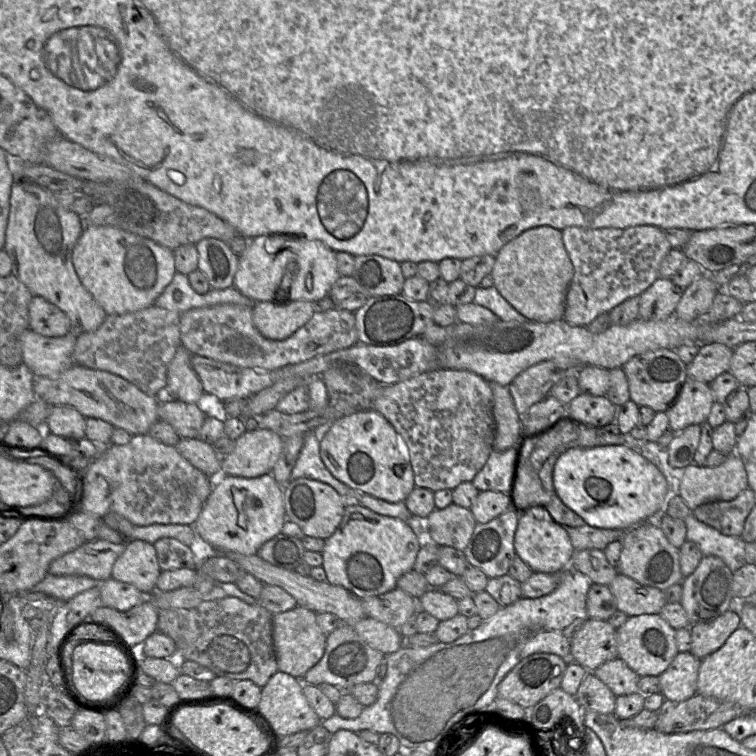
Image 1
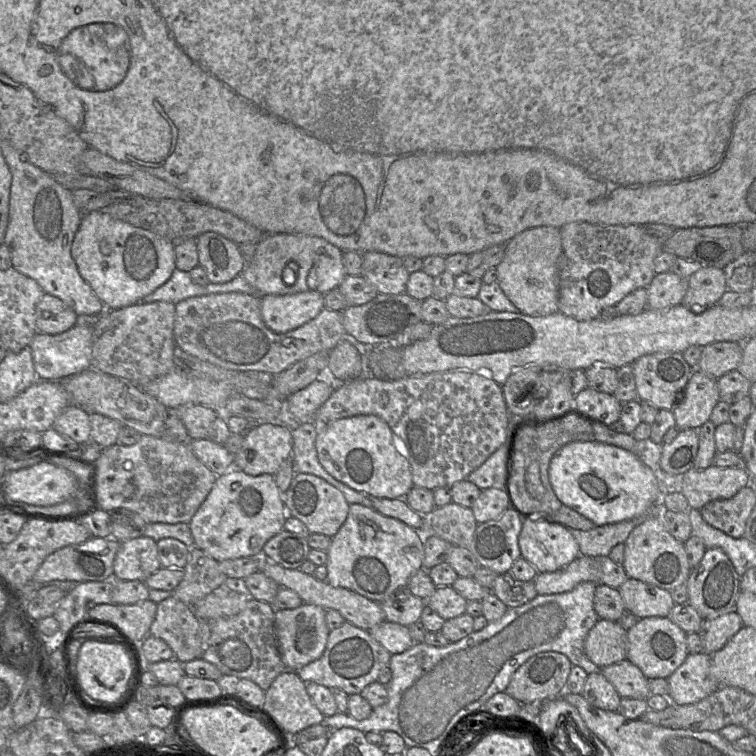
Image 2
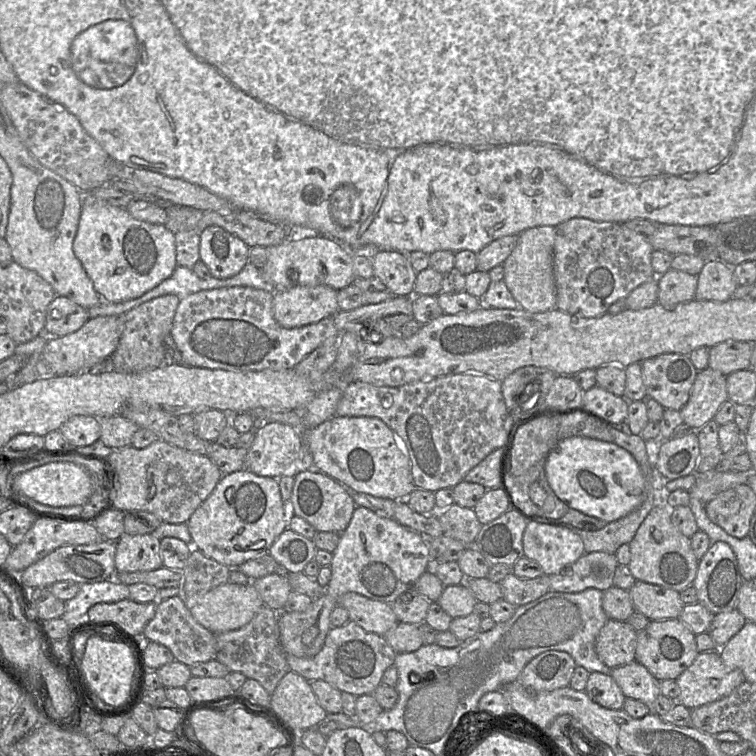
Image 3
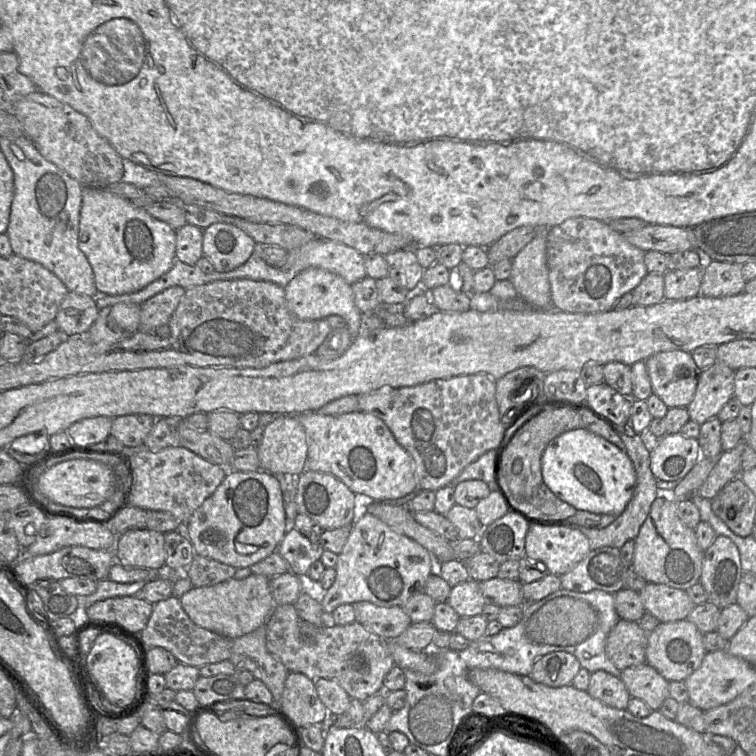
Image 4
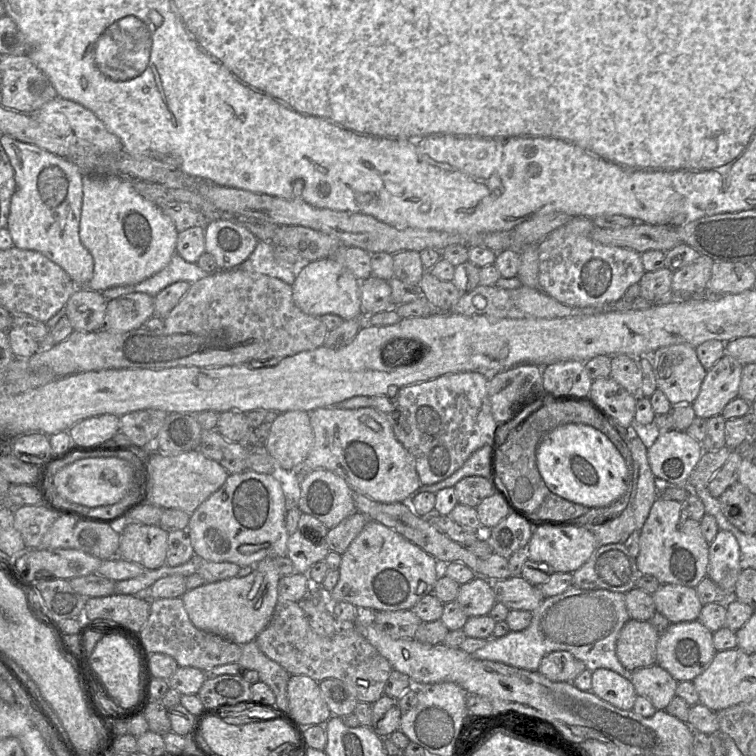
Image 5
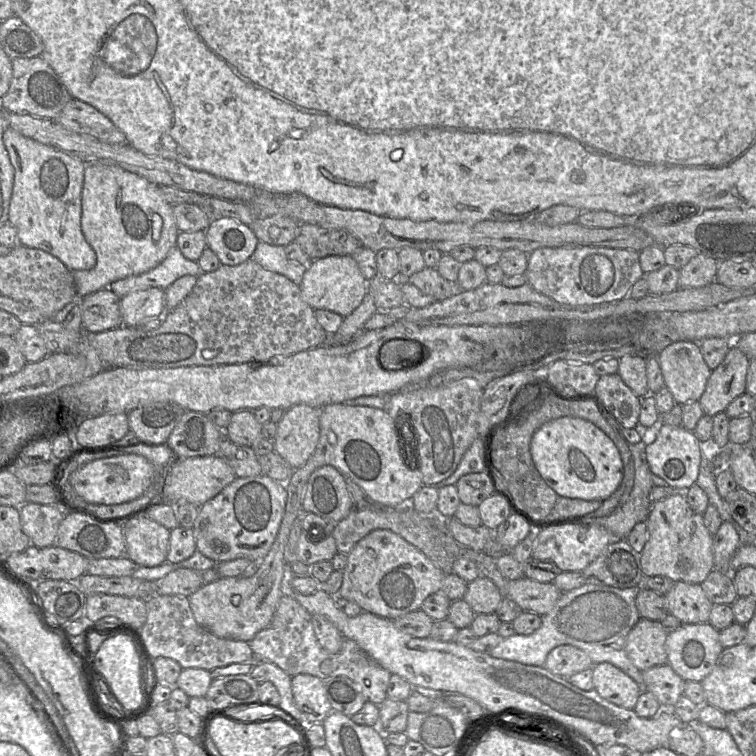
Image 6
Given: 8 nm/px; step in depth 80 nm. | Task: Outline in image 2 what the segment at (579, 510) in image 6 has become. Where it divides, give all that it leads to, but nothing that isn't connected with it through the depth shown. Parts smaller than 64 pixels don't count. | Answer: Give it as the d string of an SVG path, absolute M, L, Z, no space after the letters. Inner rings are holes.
M574 414L566 415L538 429L524 427L518 433L510 480L510 493L512 501L520 510L553 514L562 506L551 487L548 468L552 456L562 446L574 441L595 441L593 424Z

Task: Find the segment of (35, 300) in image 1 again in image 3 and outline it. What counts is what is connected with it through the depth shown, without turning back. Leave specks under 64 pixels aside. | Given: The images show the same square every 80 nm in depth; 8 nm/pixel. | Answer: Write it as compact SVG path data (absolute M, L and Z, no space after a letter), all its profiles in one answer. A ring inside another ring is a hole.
M56 296L46 312L44 332L49 337L62 337L78 331L88 320L88 309L64 296Z

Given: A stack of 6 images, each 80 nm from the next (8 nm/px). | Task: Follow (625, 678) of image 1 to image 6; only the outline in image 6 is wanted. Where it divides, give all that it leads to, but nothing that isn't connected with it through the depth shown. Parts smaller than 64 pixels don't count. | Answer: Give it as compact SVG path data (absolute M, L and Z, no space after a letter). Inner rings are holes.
M666 663L642 671L645 690L661 704L662 709L672 709L683 695L685 680Z

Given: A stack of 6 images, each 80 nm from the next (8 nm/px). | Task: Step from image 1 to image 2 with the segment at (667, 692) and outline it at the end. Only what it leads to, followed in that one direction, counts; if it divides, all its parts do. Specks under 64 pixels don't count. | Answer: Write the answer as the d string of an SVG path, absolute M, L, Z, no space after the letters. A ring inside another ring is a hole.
M689 653L667 678L670 702L675 705L693 704L714 693L719 685L711 678L710 664L711 655Z

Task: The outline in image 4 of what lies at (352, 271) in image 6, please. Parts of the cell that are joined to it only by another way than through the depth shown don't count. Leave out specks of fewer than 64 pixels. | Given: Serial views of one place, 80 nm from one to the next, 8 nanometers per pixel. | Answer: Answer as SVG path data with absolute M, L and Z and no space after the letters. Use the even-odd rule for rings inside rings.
M311 267L297 273L284 287L287 307L301 320L326 319L331 315L340 315L347 322L347 329L355 339L361 334L362 312L356 306L352 286L339 275L322 268Z

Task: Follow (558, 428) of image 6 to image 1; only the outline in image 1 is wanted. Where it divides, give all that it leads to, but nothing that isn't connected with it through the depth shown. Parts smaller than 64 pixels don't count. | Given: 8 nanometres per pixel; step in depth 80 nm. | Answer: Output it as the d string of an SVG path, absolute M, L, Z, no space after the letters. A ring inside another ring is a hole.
M605 445L590 448L569 448L561 453L557 458L553 468L552 479L555 493L561 499L561 501L569 509L578 514L585 521L586 525L597 528L632 529L640 523L644 523L646 519L654 515L660 509L667 492L667 481L661 471L642 455L623 445Z

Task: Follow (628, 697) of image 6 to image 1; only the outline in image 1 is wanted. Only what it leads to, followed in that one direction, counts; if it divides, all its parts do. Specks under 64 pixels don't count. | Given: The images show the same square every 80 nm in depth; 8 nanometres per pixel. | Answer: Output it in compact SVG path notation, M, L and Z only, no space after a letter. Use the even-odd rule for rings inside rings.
M593 672L586 674L574 697L583 711L614 714L616 696Z

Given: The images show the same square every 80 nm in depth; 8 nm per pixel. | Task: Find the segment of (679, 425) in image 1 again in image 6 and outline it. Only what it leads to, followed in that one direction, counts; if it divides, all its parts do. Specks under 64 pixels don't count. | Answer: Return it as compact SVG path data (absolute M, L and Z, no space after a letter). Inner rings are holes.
M732 344L722 362L711 371L705 390L698 400L704 414L714 416L723 412L735 398L746 393L750 360Z

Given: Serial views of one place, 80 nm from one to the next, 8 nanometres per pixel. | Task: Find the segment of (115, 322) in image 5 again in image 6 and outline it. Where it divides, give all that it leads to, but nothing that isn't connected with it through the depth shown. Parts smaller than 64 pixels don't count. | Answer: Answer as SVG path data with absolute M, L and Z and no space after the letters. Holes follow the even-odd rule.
M149 288L131 292L120 299L123 325L135 327L146 320L162 318L166 312L165 291Z

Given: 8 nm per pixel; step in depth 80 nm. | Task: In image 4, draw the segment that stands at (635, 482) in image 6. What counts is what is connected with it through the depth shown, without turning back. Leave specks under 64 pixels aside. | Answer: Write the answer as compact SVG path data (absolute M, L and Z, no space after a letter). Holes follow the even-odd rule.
M617 433L617 447L626 451L632 461L636 474L635 488L624 511L619 516L614 516L611 514L597 514L577 510L574 515L560 520L562 525L581 531L587 537L591 550L601 547L620 549L628 540L635 539L641 525L650 512L653 501L659 495L657 479L650 469L650 453L642 441L642 435L636 434L635 436L627 436L622 433Z

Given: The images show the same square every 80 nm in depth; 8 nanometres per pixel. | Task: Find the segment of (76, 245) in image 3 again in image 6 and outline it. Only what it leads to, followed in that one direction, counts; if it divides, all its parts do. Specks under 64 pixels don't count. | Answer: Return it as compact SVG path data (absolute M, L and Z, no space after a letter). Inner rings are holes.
M89 163L84 170L81 195L81 231L96 254L96 265L90 270L71 271L78 298L108 287L111 283L140 275L158 266L176 246L179 230L172 205L166 202L159 186L113 163Z

